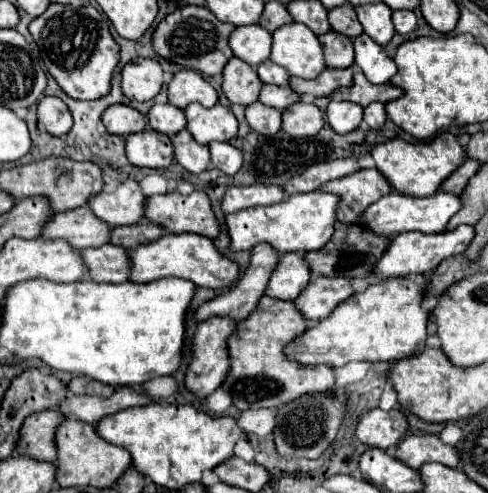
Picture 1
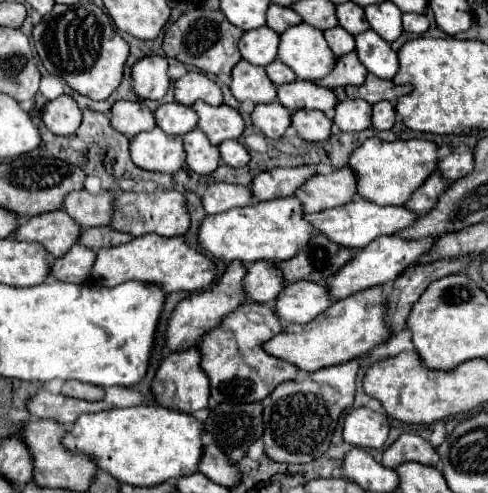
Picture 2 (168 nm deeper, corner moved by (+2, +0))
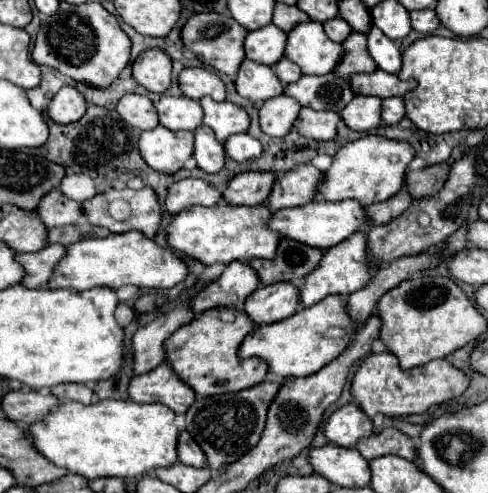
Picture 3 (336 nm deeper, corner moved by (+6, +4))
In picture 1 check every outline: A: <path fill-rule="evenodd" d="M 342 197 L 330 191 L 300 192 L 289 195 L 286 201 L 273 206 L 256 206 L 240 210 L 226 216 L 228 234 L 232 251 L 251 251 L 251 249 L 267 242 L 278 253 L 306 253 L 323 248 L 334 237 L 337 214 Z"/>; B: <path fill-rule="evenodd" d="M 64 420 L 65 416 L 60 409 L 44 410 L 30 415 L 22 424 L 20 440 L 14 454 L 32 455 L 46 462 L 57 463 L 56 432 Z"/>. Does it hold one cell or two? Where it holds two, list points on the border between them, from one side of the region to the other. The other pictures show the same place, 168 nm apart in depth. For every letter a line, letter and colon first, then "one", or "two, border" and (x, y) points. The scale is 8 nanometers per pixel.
A: one
B: one

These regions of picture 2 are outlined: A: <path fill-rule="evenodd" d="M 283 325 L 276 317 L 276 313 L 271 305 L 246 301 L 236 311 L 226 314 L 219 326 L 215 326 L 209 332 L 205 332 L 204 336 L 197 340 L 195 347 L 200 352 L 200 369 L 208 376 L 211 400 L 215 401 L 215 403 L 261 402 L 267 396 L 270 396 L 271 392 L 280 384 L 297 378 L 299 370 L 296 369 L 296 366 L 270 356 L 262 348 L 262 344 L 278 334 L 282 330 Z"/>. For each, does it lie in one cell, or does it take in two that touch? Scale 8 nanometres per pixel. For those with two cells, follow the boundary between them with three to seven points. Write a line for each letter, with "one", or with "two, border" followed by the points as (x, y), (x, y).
A: one

